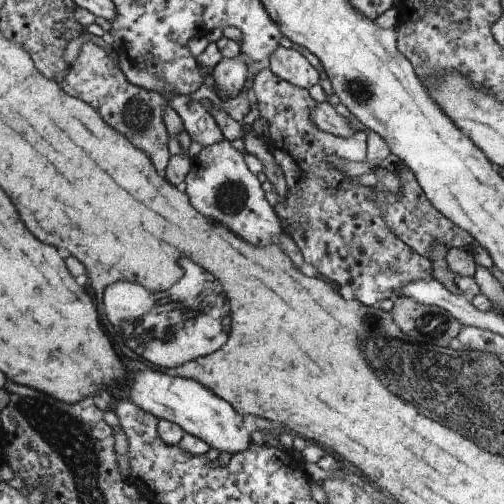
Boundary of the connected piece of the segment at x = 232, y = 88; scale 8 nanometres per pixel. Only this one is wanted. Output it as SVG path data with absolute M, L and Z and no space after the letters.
M223 58L213 68L212 75L215 80L213 92L221 99L234 98L245 89L244 84L248 78L247 58Z

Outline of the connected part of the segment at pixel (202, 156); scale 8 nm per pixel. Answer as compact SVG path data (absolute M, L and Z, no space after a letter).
M222 139L204 147L192 163L186 175L186 192L190 192L190 200L194 200L194 208L198 208L198 212L222 222L240 238L250 240L250 244L278 244L278 237L284 232L281 219L269 203L265 190L260 188L258 178L246 168L244 156L230 146L229 140Z

